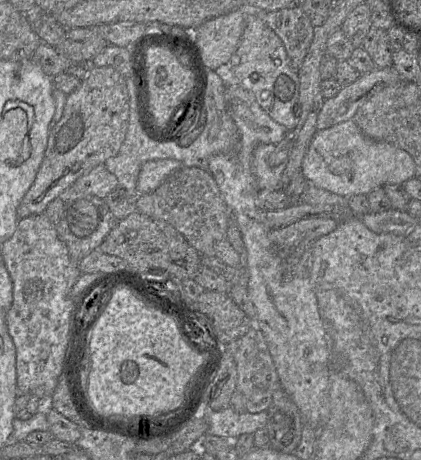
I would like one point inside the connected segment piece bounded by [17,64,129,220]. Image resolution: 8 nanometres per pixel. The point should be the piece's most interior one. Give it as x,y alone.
95,118

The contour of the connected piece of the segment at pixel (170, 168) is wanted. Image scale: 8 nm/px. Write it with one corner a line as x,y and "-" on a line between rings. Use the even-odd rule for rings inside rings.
161,159
145,162
137,179
137,195
145,195
156,190
170,175
183,167
175,159

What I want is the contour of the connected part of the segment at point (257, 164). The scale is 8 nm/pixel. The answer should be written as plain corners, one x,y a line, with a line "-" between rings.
259,144
254,149
252,169
260,190
282,188
281,175
285,170
287,162
277,166
270,166
268,157
274,150
274,144

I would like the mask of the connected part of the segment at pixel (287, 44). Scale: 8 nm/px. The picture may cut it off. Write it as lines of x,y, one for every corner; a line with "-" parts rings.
300,6
257,14
260,14
264,23
281,39
290,59
291,66
297,70
306,56
314,35
314,27
308,16

